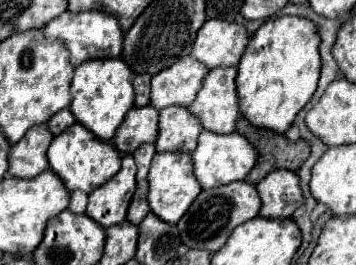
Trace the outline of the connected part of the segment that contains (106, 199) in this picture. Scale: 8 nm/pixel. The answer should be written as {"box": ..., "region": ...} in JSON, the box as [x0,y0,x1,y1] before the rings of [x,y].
{"box":[86,155,136,227],"region":[[[128,155],[122,159],[122,169],[104,185],[90,193],[86,215],[102,227],[118,225],[126,219],[130,199],[136,191],[136,165]]]}

